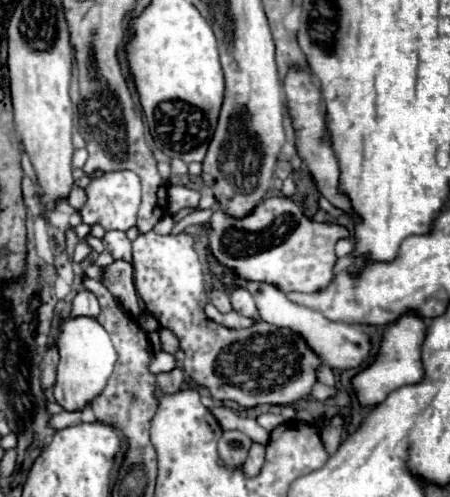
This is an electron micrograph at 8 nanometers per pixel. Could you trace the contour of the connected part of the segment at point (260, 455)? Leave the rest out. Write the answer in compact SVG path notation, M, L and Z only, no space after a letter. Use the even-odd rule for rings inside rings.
M253 443L251 449L249 449L249 457L247 457L245 465L243 465L243 471L245 471L249 477L257 475L259 469L261 469L261 465L263 465L263 459L265 459L265 445Z

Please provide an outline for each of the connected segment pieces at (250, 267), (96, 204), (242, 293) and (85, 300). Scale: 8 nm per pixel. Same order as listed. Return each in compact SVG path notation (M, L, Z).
M267 197L249 215L231 217L223 209L211 215L207 247L215 261L245 281L269 283L279 291L315 293L325 289L333 277L337 261L335 243L349 237L349 229L339 223L319 223L309 219L291 197Z
M111 171L93 179L87 185L87 195L89 195L87 203L81 207L83 223L89 223L89 225L99 223L105 231L111 231L111 229L127 231L129 227L135 225L137 209L141 203L141 183L133 171Z
M237 287L231 291L231 307L233 311L237 311L239 315L243 317L257 317L257 307L255 307L255 301L253 301L253 295L243 289L243 287Z
M81 289L73 301L71 317L97 317L99 313L99 303L93 293Z

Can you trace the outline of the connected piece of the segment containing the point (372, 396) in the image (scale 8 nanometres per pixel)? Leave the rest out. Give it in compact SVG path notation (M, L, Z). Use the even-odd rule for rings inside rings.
M407 313L399 317L395 323L391 323L385 329L377 361L353 377L353 387L357 391L361 405L373 407L381 403L393 389L399 389L403 385L413 385L423 379L423 365L421 365L423 337L425 337L425 325L423 325L423 319L415 313Z

